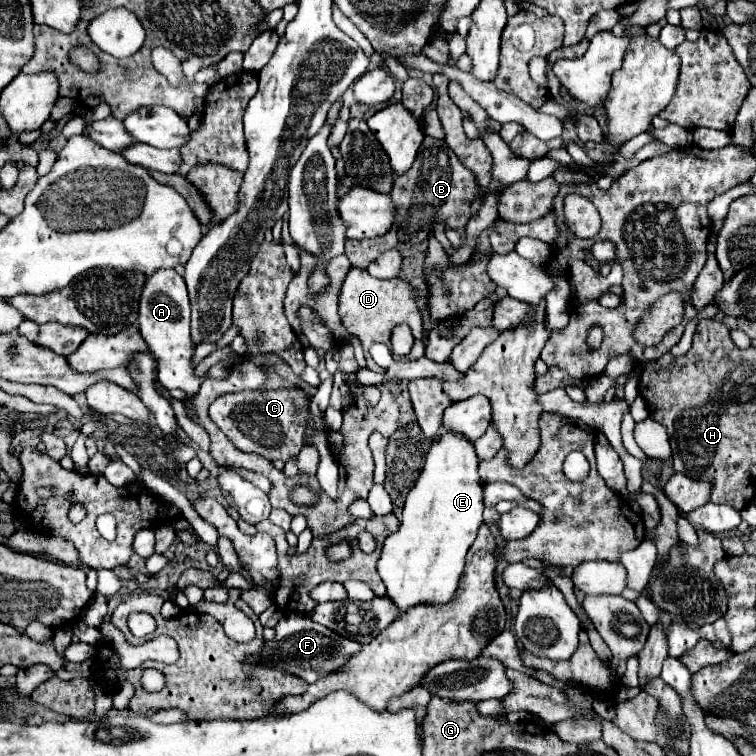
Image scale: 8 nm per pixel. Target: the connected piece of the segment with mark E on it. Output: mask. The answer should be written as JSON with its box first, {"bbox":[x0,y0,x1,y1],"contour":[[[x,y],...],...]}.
{"bbox":[377,432,483,616],"contour":[[[443,432],[439,442],[433,442],[429,448],[421,476],[407,494],[401,526],[385,538],[377,562],[379,576],[387,586],[387,596],[397,606],[399,616],[417,604],[429,604],[435,608],[443,606],[455,596],[457,582],[465,566],[465,554],[477,536],[479,524],[483,524],[483,484],[477,474],[477,460],[479,458],[471,442],[451,432]]]}

